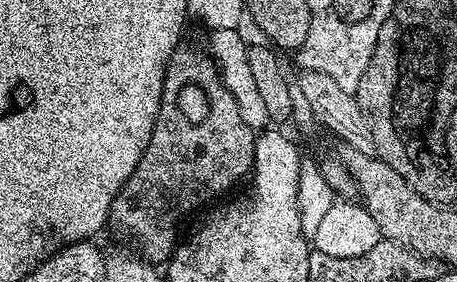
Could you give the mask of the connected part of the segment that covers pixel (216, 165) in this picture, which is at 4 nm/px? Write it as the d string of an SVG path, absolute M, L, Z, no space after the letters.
M179 49L170 58L170 66L166 69L166 84L162 87L164 105L158 111L158 123L152 129L152 137L132 177L128 177L110 210L113 226L118 226L128 238L146 243L140 248L140 254L146 262L155 265L165 264L178 246L178 222L182 215L224 194L229 187L236 186L245 175L247 178L251 174L254 165L255 128L242 122L236 97L232 97L232 93L228 93L222 83L215 70L215 60L209 54L206 55Z

